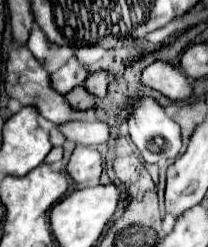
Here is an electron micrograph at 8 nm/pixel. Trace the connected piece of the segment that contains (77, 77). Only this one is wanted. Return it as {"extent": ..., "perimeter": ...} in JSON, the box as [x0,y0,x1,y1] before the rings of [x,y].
{"extent":[51,57,89,95],"perimeter":[[[71,57],[61,69],[51,73],[51,85],[53,89],[57,89],[57,93],[67,95],[73,87],[83,85],[87,75],[89,75],[87,67],[83,67],[75,57]]]}

